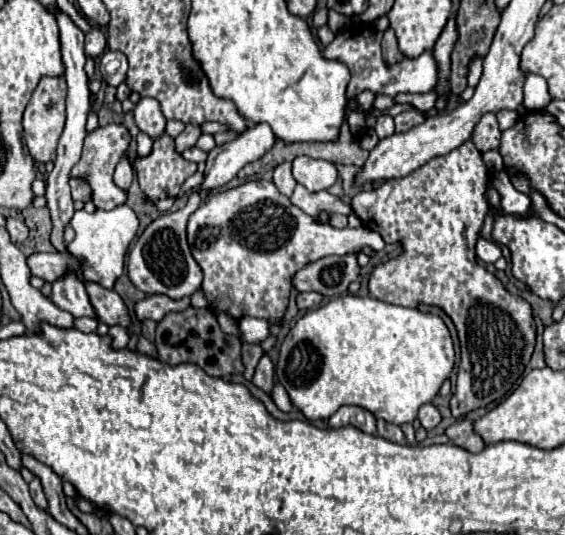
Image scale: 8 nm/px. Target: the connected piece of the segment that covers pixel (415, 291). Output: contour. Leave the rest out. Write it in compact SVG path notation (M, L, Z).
M468 140L460 148L454 148L444 156L428 160L424 166L420 166L404 178L388 180L380 188L360 192L352 198L352 210L362 220L362 226L378 232L386 244L400 242L404 250L396 260L390 260L374 268L370 276L370 294L388 304L418 306L422 302L438 306L452 318L458 330L462 358L456 392L450 400L450 410L454 418L460 418L470 410L488 406L490 402L504 398L522 378L524 368L530 362L530 356L536 346L536 324L532 320L534 316L530 304L510 294L502 286L502 282L484 266L478 266L476 260L476 240L488 214L484 198L486 182L488 168L482 162L482 156L476 150L474 142Z

